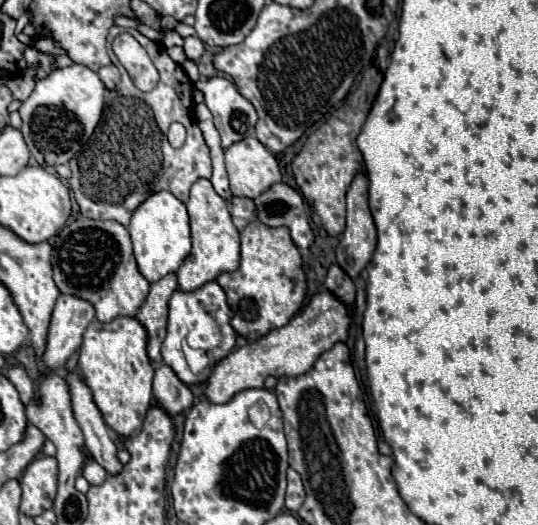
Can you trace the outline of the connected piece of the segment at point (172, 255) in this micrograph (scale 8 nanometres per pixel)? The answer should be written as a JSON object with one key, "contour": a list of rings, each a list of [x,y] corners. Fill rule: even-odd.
{"contour":[[[156,192],[150,194],[132,214],[130,220],[130,236],[134,244],[134,256],[140,272],[156,282],[162,276],[176,272],[184,258],[190,254],[192,238],[190,238],[190,216],[186,212],[186,204],[178,200],[172,192]]]}

